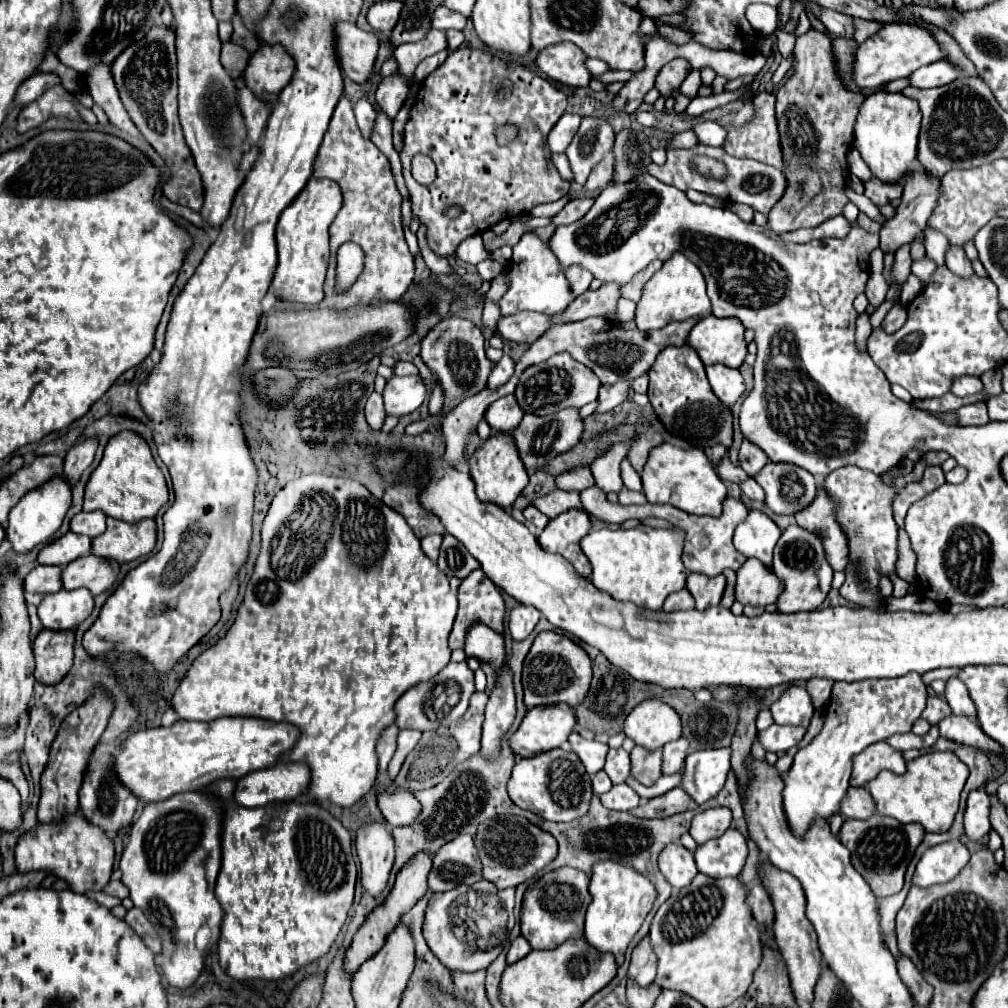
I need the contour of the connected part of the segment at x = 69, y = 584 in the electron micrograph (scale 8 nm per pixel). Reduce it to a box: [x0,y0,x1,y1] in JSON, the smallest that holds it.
[62,555,120,595]

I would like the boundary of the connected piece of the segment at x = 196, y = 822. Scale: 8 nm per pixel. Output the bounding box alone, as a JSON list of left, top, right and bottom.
[120,793,222,989]

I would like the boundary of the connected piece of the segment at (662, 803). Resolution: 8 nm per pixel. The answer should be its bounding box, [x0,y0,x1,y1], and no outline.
[630,787,698,819]

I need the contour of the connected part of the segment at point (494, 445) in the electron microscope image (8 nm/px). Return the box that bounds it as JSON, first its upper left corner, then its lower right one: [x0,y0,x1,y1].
[470,433,528,509]

